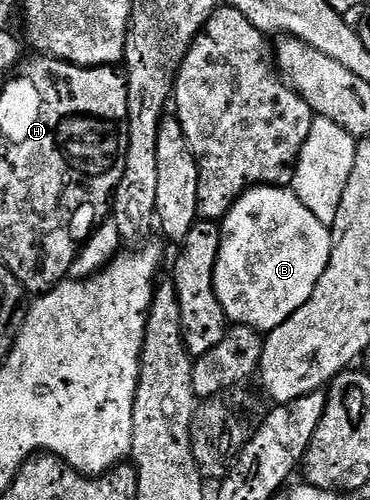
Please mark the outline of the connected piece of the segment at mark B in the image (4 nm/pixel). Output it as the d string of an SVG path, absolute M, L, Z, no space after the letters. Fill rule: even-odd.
M285 186L250 187L235 200L230 211L226 213L225 218L221 219L220 229L222 239L220 240L220 252L218 253L216 268L214 269L214 287L227 319L235 326L247 326L259 332L269 332L276 329L280 324L284 324L284 320L291 318L310 299L316 284L320 284L320 276L324 276L324 268L328 268L330 249L332 248L332 240L330 239L331 227L326 226L320 220L316 220L316 216L312 216L312 212L297 198L293 189Z

